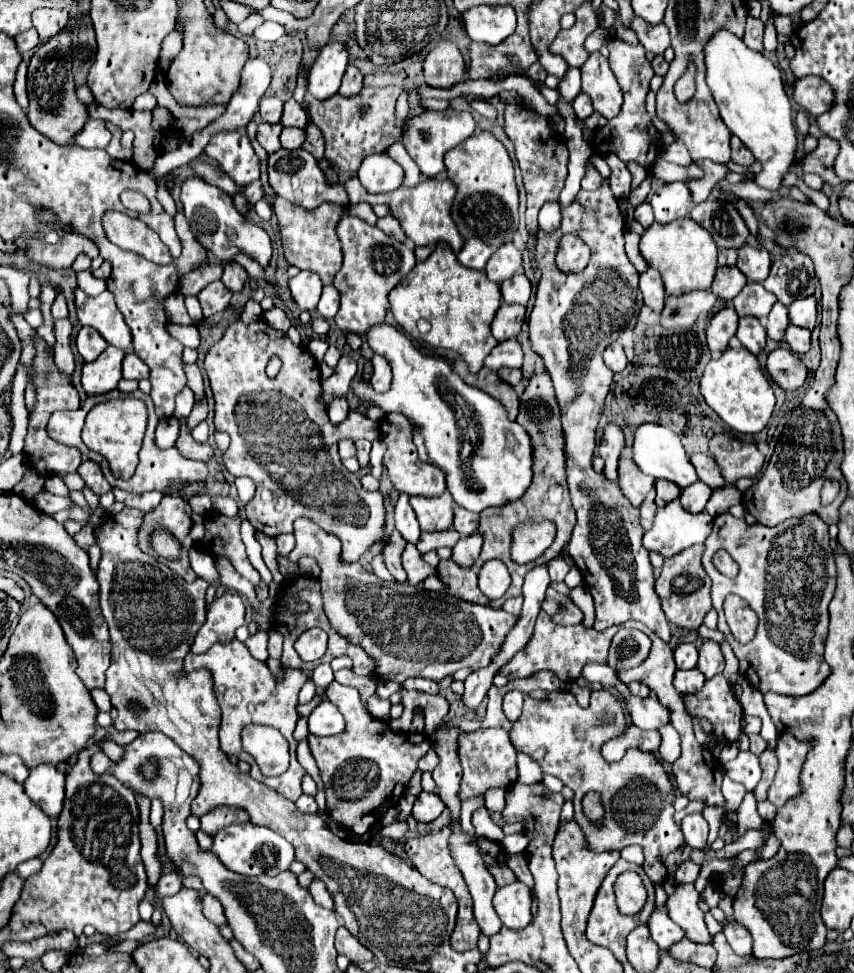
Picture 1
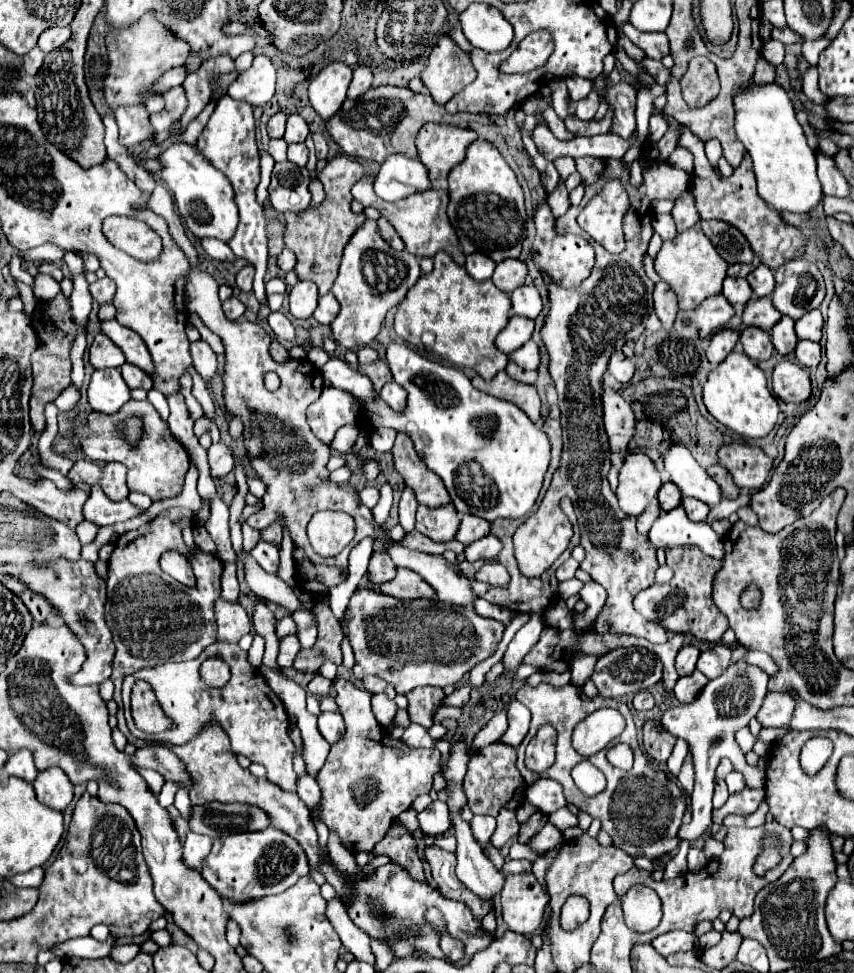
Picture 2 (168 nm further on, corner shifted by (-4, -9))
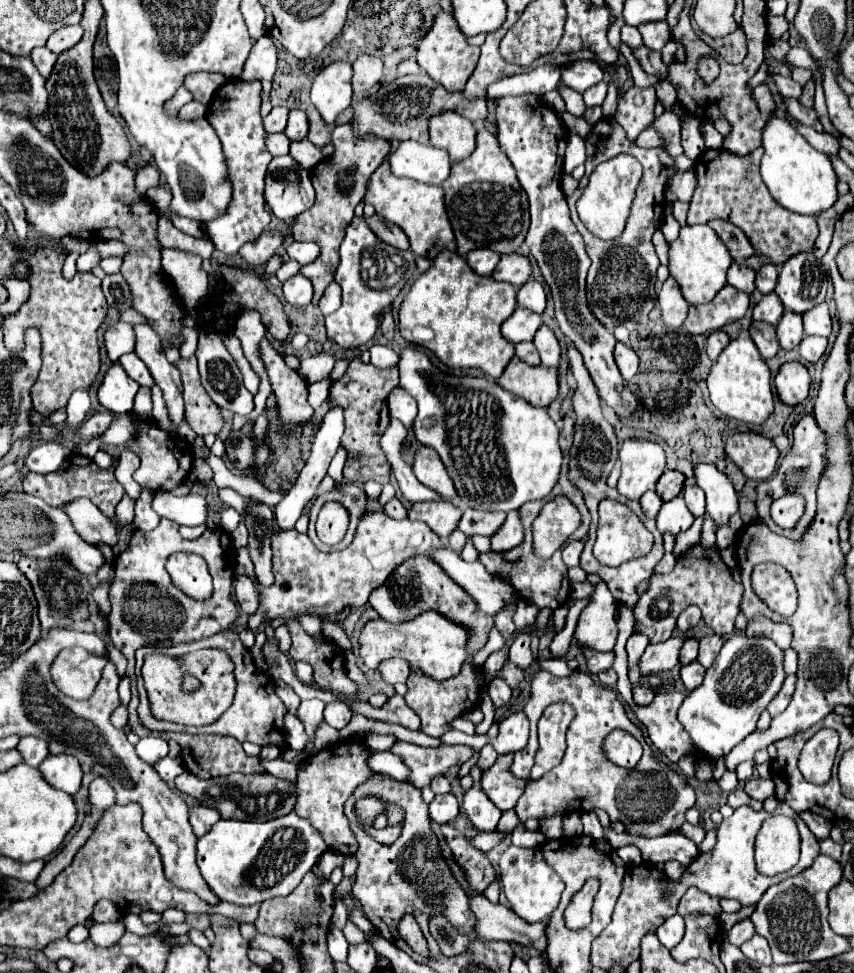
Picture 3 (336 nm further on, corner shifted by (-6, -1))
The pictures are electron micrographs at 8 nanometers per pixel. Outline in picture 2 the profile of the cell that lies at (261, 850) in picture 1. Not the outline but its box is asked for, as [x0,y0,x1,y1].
[201,828,309,904]

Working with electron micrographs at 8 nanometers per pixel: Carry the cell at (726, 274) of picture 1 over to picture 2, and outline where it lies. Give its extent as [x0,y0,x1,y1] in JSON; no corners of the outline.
[723,276,753,306]

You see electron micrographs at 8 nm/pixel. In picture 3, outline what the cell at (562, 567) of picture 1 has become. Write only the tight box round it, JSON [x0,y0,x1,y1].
[563,542,583,568]

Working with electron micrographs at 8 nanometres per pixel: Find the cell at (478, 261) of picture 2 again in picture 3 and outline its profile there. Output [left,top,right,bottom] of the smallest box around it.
[467,248,499,276]

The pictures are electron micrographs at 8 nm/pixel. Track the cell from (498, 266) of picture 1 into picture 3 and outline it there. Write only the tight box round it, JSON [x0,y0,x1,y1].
[493,254,531,288]

